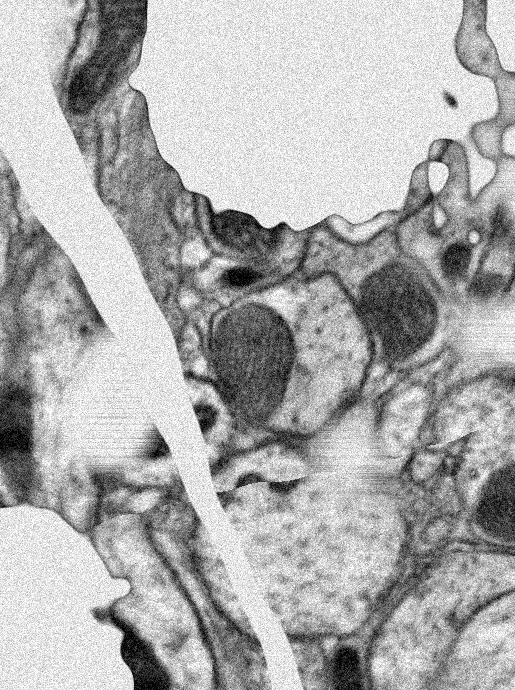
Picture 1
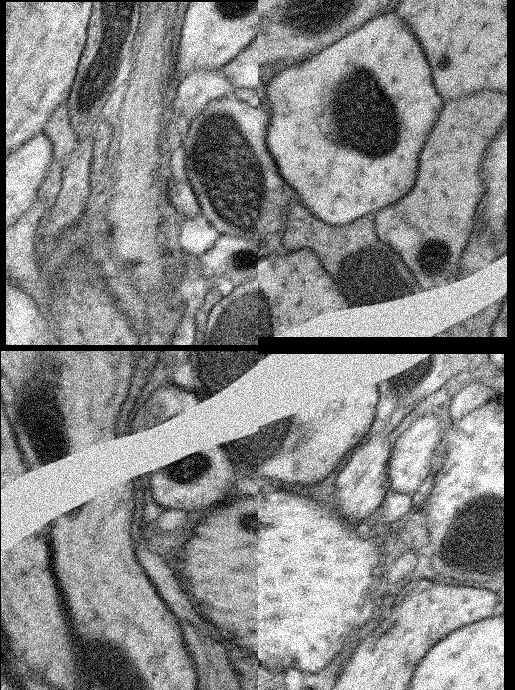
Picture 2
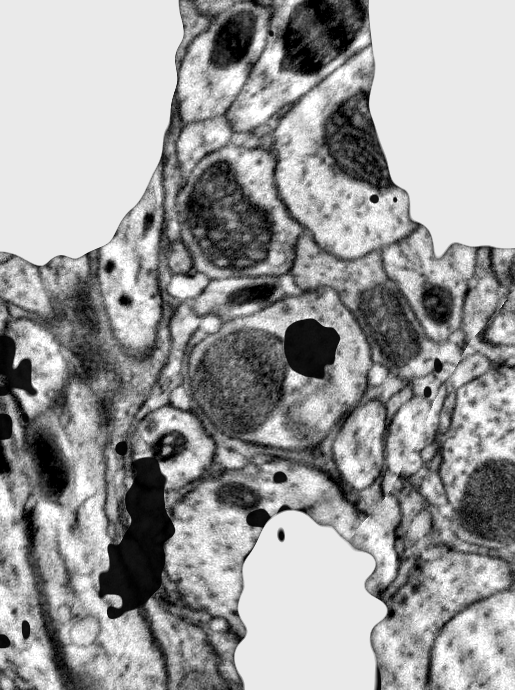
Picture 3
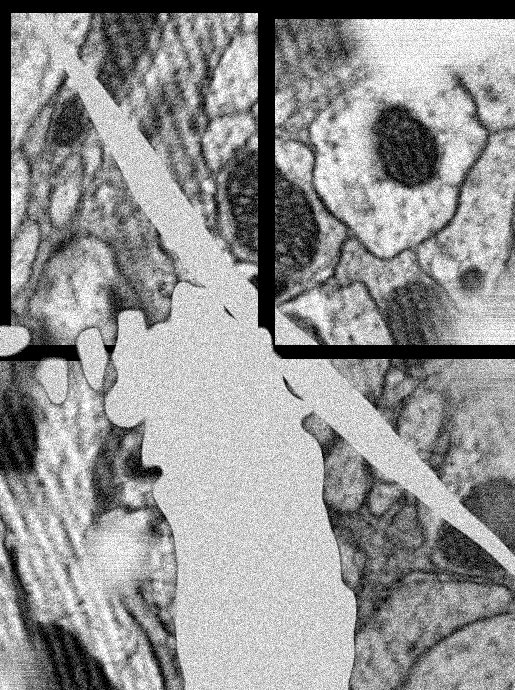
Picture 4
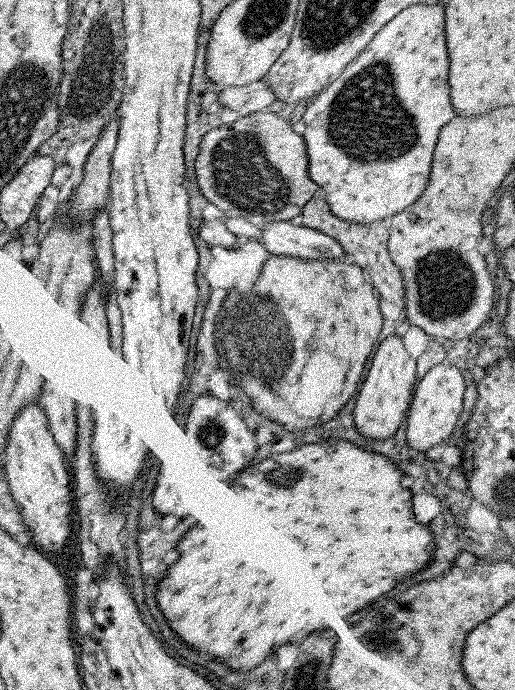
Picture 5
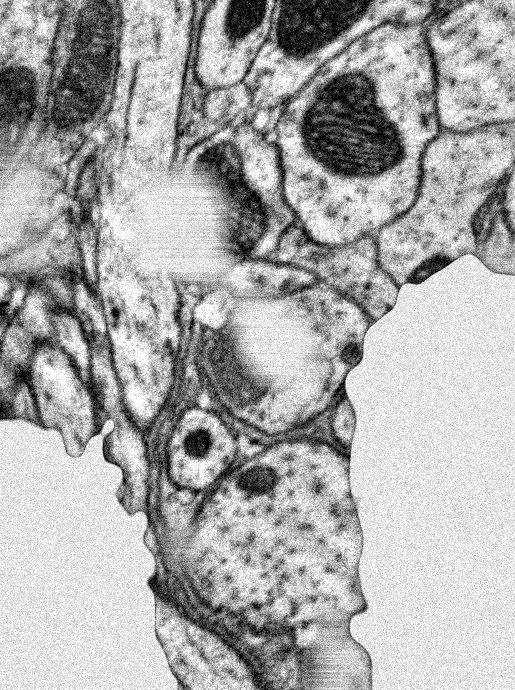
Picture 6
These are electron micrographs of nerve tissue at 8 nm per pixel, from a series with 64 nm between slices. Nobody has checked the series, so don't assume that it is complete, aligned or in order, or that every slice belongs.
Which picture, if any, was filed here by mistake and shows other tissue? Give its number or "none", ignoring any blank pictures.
none

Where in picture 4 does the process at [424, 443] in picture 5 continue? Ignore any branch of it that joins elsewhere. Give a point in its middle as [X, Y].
[415, 438]

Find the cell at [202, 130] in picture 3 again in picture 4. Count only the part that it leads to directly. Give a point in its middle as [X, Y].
[224, 138]

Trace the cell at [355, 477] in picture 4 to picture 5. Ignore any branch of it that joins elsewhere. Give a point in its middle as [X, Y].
[384, 401]

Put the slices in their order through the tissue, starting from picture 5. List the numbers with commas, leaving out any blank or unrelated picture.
5, 6, 3, 2, 1, 4

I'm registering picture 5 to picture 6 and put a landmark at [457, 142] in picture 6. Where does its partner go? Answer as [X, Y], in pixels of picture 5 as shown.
[469, 124]

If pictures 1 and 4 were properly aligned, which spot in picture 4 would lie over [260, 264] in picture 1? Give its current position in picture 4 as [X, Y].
[296, 272]

